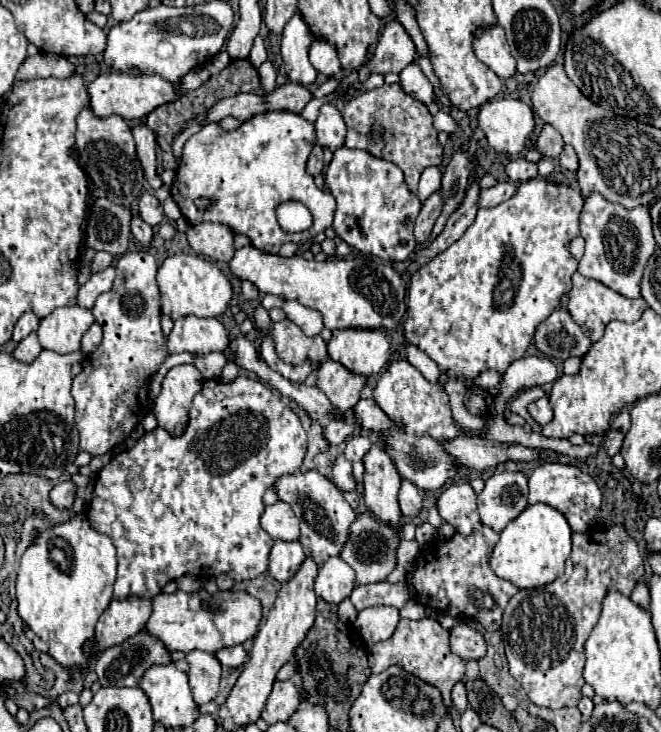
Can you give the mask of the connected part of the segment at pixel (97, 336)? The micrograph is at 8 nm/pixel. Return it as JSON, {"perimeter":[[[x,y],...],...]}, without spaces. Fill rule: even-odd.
{"perimeter":[[[95,322],[95,324],[83,334],[83,340],[81,340],[81,352],[83,352],[85,356],[89,356],[89,354],[101,344],[101,340],[103,340],[103,330],[101,330],[101,326]]]}

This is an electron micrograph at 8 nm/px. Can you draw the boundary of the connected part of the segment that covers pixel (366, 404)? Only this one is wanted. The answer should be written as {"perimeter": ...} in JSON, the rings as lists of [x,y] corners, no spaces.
{"perimeter":[[[375,400],[359,402],[359,408],[355,408],[355,416],[359,418],[363,428],[373,430],[373,432],[387,432],[401,426],[401,424],[393,424],[393,420],[385,416],[385,412],[375,404]]]}

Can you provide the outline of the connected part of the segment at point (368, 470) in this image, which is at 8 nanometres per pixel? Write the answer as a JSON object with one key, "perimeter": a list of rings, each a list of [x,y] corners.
{"perimeter":[[[375,442],[363,458],[365,464],[365,504],[375,518],[391,526],[401,524],[401,510],[397,504],[397,490],[401,476],[393,464],[393,458],[385,448]]]}

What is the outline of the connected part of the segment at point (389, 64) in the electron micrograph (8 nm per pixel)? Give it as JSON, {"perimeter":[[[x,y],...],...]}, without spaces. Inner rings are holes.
{"perimeter":[[[391,18],[385,22],[379,44],[373,50],[371,62],[359,70],[359,78],[365,80],[369,72],[379,72],[379,74],[397,72],[399,74],[413,60],[415,60],[415,44],[407,36],[405,28],[395,18]]]}

